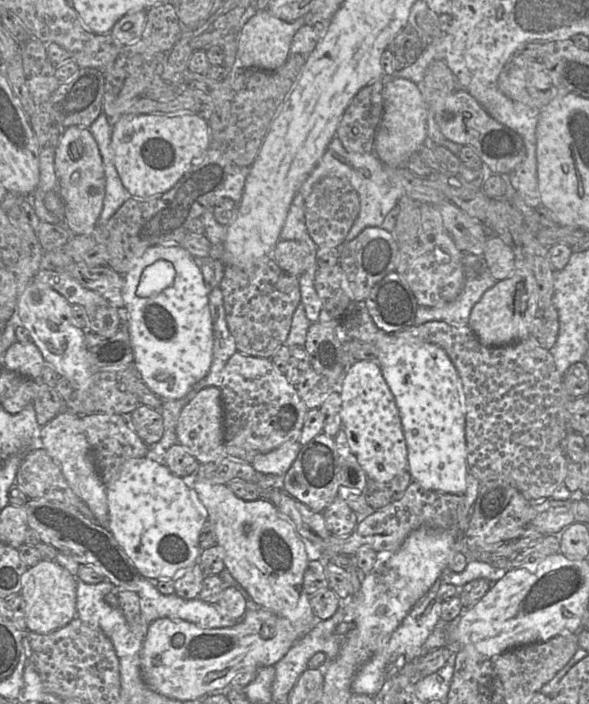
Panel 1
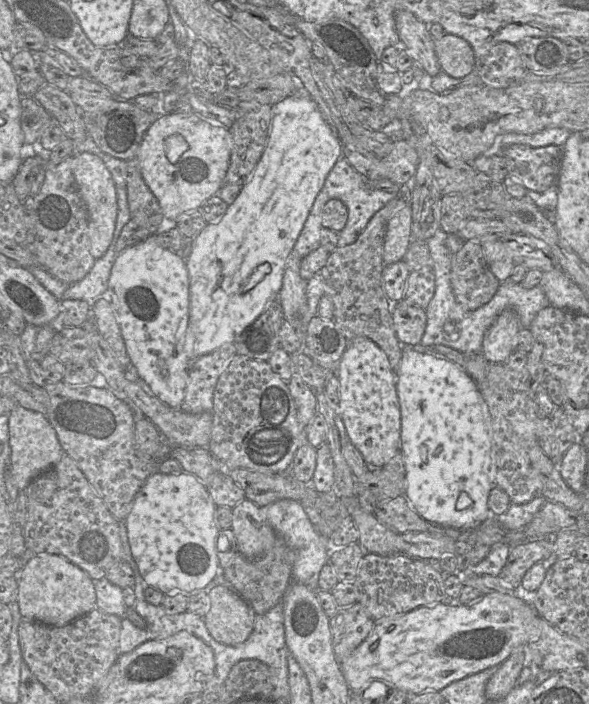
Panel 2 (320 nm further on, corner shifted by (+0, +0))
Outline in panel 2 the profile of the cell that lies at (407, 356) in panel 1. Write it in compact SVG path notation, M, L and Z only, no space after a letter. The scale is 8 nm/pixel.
M403 346L396 371L400 407L400 451L405 465L404 495L427 522L456 529L476 529L491 519L488 496L494 486L489 477L490 415L476 382L446 357Z

